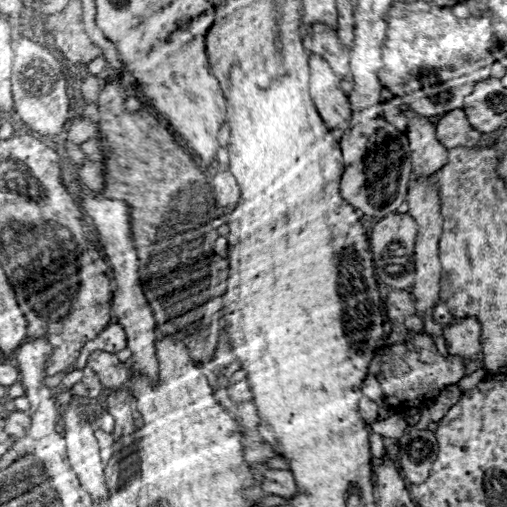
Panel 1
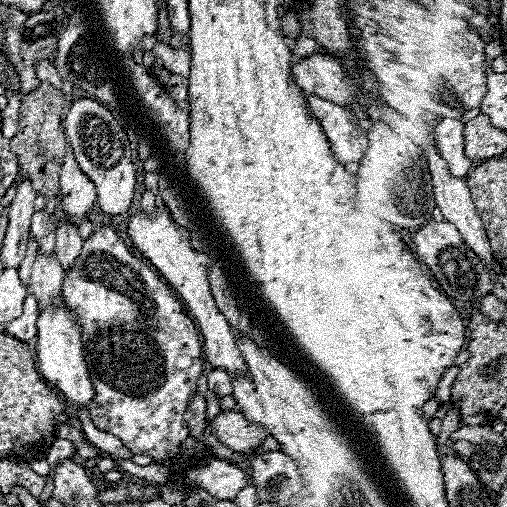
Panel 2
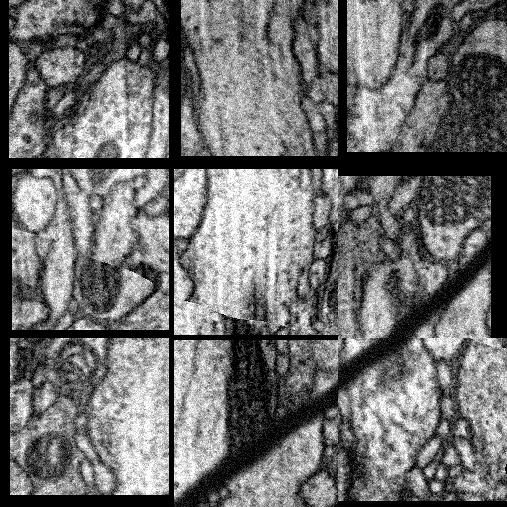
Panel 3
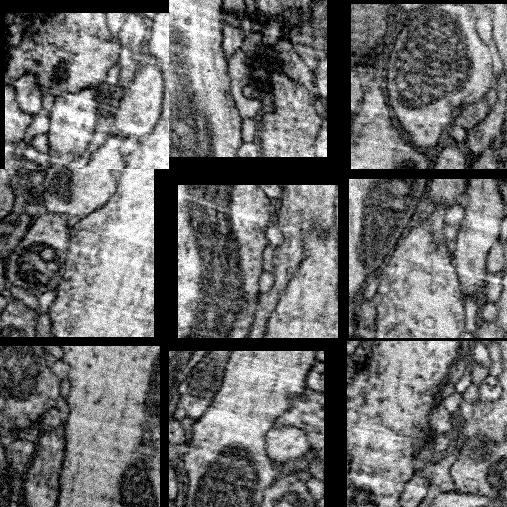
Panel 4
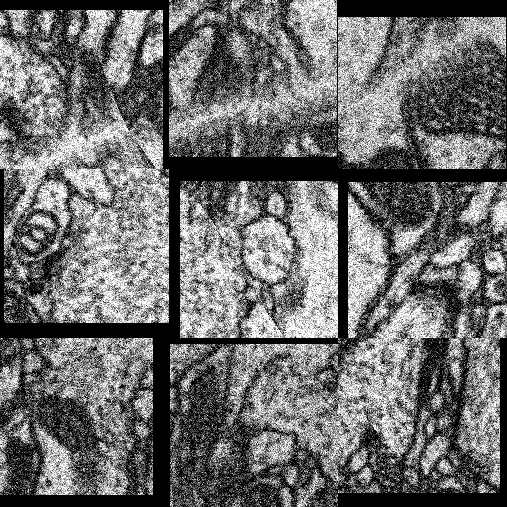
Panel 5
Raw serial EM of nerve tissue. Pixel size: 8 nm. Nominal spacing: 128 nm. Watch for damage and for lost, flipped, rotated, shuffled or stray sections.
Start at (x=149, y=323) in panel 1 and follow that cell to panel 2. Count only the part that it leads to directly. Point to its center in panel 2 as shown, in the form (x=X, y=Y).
(x=154, y=234)

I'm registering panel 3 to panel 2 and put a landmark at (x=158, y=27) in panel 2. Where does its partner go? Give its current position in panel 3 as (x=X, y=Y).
(x=323, y=46)

